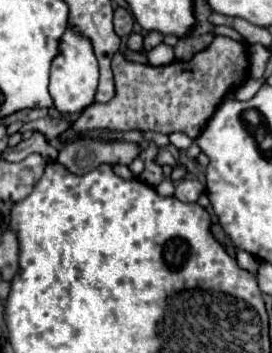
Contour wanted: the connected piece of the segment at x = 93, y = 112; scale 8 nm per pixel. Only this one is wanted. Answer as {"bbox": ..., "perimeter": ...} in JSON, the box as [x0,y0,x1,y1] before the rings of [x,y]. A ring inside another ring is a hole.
{"bbox":[62,35,248,141],"perimeter":[[[216,35],[212,45],[192,61],[174,61],[170,65],[152,67],[128,61],[124,53],[116,53],[112,57],[112,71],[116,81],[116,97],[108,103],[94,103],[80,117],[62,133],[62,141],[72,141],[84,133],[106,129],[106,131],[158,131],[158,133],[172,133],[182,131],[188,137],[196,139],[202,129],[206,127],[208,119],[216,111],[222,97],[242,85],[248,79],[248,53],[246,47],[230,37]]]}

